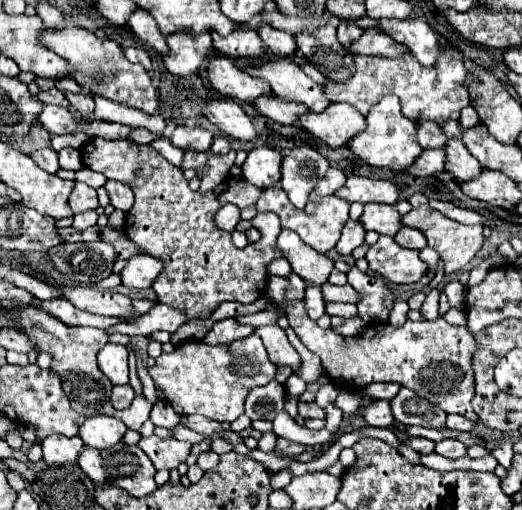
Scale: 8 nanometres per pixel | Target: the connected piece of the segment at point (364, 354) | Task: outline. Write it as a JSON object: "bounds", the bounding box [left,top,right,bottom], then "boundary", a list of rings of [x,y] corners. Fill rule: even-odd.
{"bounds":[265,276,479,422],"boundary":[[[271,276],[265,294],[273,304],[283,306],[289,326],[295,330],[299,340],[321,358],[327,376],[337,386],[343,388],[345,384],[350,384],[350,388],[361,390],[371,382],[407,382],[407,388],[411,388],[419,398],[427,398],[447,414],[453,412],[473,422],[479,420],[471,406],[471,400],[475,396],[473,354],[477,350],[477,342],[465,326],[451,326],[443,318],[437,318],[433,322],[407,320],[403,326],[379,322],[367,324],[363,332],[345,338],[331,330],[321,330],[317,322],[307,316],[303,300],[287,300],[287,290],[287,278]]]}

